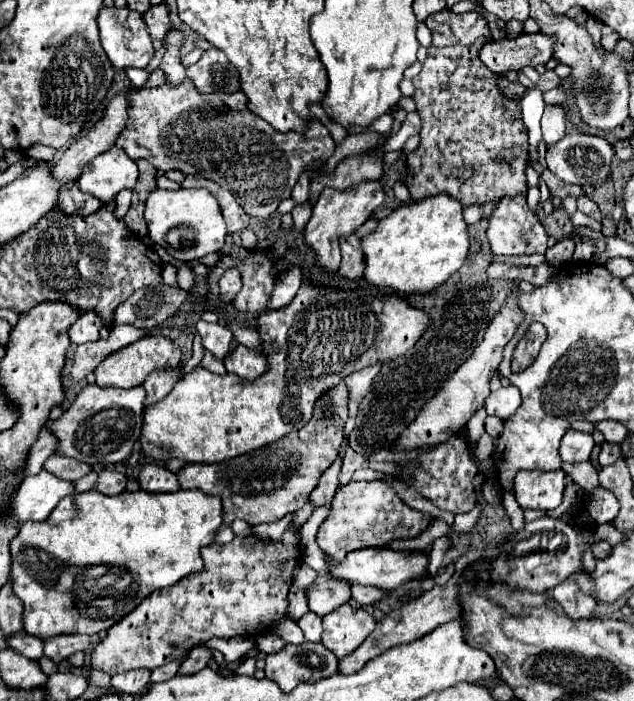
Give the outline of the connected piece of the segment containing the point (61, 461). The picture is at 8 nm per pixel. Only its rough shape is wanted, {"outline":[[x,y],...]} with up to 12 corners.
{"outline":[[55,453],[45,469],[65,481],[77,481],[93,471],[87,463]]}

